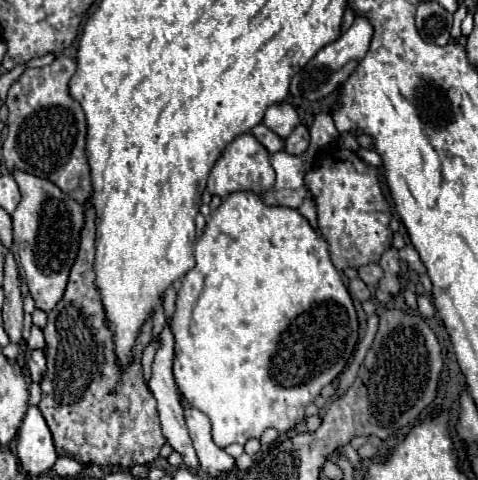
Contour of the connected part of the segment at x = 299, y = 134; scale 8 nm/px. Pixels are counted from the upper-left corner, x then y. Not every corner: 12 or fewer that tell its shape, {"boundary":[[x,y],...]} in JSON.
{"boundary":[[299,123],[285,139],[285,151],[301,155],[309,147],[309,129]]}

